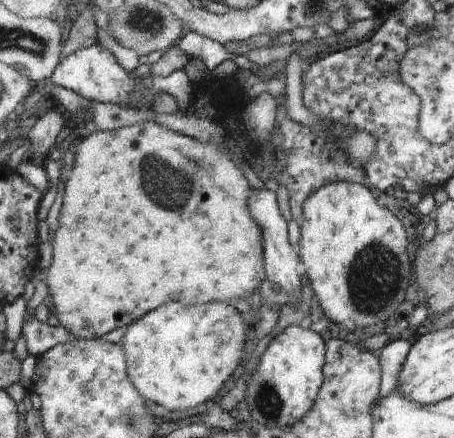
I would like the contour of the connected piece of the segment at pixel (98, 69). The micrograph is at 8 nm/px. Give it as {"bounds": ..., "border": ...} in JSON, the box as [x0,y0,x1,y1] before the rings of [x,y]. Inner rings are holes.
{"bounds":[50,45,189,109],"border":[[[93,45],[71,52],[61,61],[50,76],[50,84],[69,89],[90,101],[135,109],[136,103],[141,103],[148,93],[160,93],[163,92],[163,88],[187,88],[189,80],[185,80],[185,70],[175,70],[166,77],[147,76],[134,79],[117,63],[117,59],[109,49],[101,45]]]}

